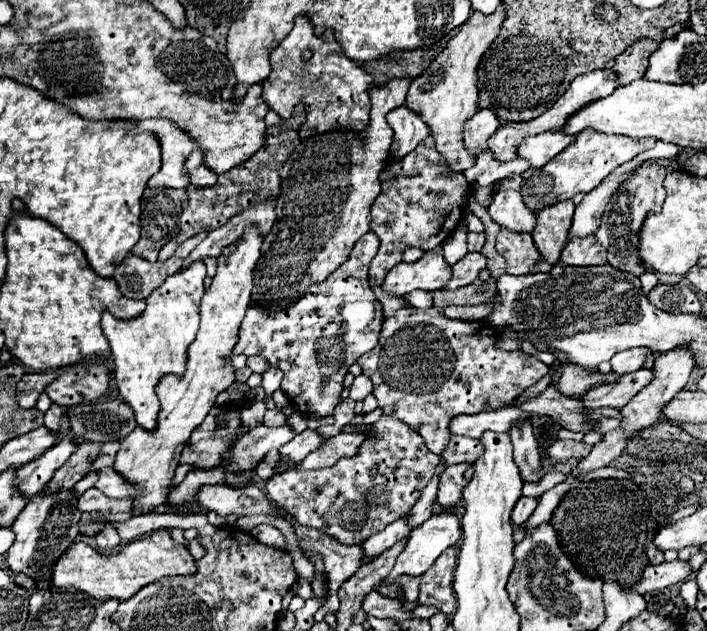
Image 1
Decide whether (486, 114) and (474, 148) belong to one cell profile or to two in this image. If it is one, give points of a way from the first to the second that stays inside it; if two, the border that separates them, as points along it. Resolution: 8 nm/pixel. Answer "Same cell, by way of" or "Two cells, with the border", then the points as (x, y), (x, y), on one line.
Same cell, by way of (477, 136)

